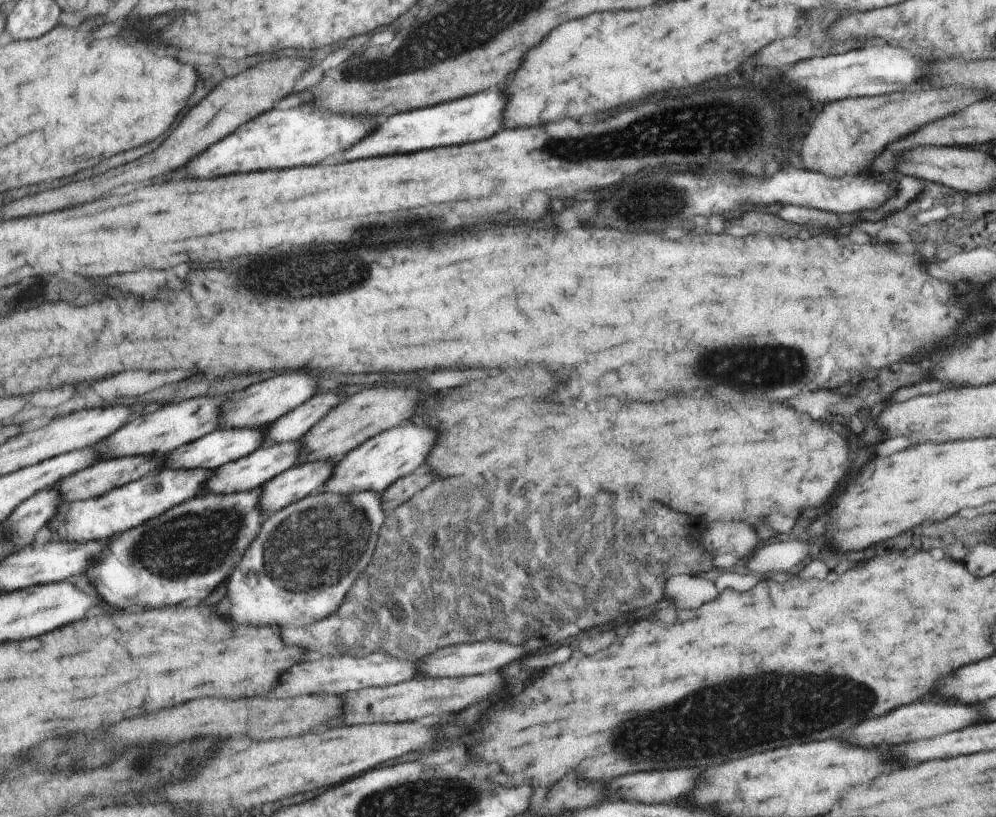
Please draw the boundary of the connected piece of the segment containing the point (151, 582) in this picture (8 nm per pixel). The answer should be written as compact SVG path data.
M262 488L255 489L244 493L233 493L230 495L199 495L191 500L178 504L176 507L167 510L161 516L148 520L138 527L119 533L111 539L108 539L102 553L99 553L92 562L92 565L86 570L91 578L91 584L95 586L97 594L103 594L103 598L109 604L115 604L119 608L165 608L165 606L177 606L177 604L185 604L189 600L205 600L211 592L215 592L221 584L225 584L231 573L237 569L238 564L245 557L246 550L250 548L250 544L256 540L258 534L263 530L263 524L269 517L261 508L262 505Z

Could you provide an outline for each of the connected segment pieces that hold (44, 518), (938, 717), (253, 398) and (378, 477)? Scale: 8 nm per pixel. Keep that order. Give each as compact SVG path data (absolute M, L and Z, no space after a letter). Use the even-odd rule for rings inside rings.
M57 488L45 489L37 494L34 494L29 500L21 503L15 509L6 521L2 522L2 526L7 526L7 538L11 538L15 542L15 546L23 548L27 544L33 543L35 536L39 534L39 530L48 526L48 522L57 514L60 507L61 493Z
M921 702L911 706L901 706L899 710L891 710L891 714L883 714L883 718L869 718L867 722L859 722L851 734L845 736L845 742L859 742L859 746L891 746L907 740L919 740L919 738L931 738L937 734L945 734L951 730L965 728L967 724L977 722L979 712L971 706L947 706L947 704L935 704L935 702Z
M291 372L265 380L261 384L253 384L224 404L223 416L217 429L261 429L307 402L315 394L315 390L317 382L307 372Z
M411 422L366 439L358 449L347 454L347 458L337 460L332 475L320 492L352 495L373 491L382 494L397 479L412 475L413 468L417 470L425 462L435 440L437 440L437 432L433 428L425 424L411 424Z

